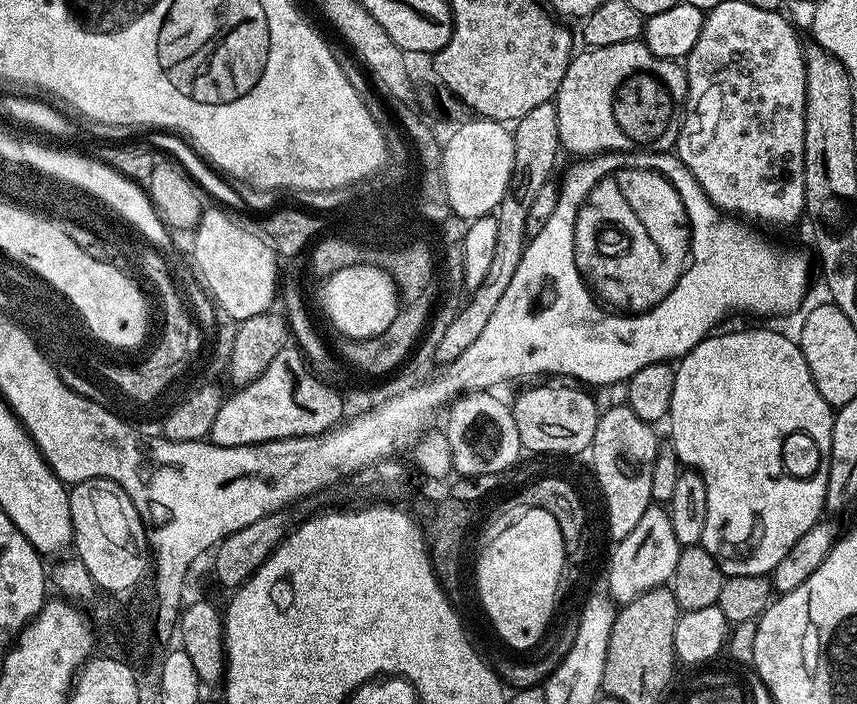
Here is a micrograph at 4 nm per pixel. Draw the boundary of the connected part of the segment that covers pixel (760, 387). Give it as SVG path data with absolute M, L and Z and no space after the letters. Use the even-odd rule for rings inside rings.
M744 328L741 332L724 332L721 336L716 335L705 336L702 342L698 342L698 346L694 346L685 356L681 356L675 365L674 394L670 398L667 419L673 420L676 424L696 424L697 430L700 431L700 436L692 432L689 436L682 437L681 445L679 444L681 449L692 447L688 456L686 452L687 463L689 460L692 463L689 465L699 472L706 482L706 530L702 530L700 544L711 556L715 556L725 576L768 576L778 566L778 562L789 553L798 538L806 531L810 531L825 515L824 499L830 466L834 408L826 402L826 398L822 398L822 394L818 394L818 386L810 374L810 366L806 366L806 358L793 337L791 340L790 337L783 336L772 328ZM712 432L724 436L724 440L716 444L716 436Z

